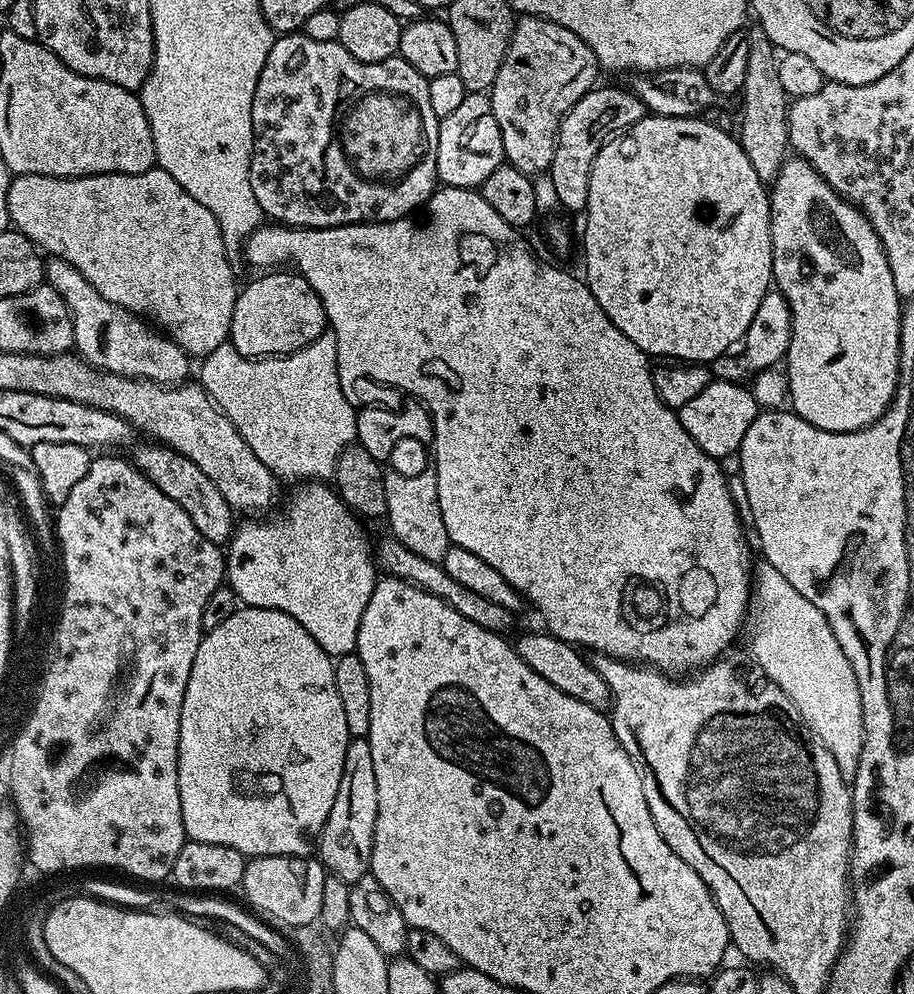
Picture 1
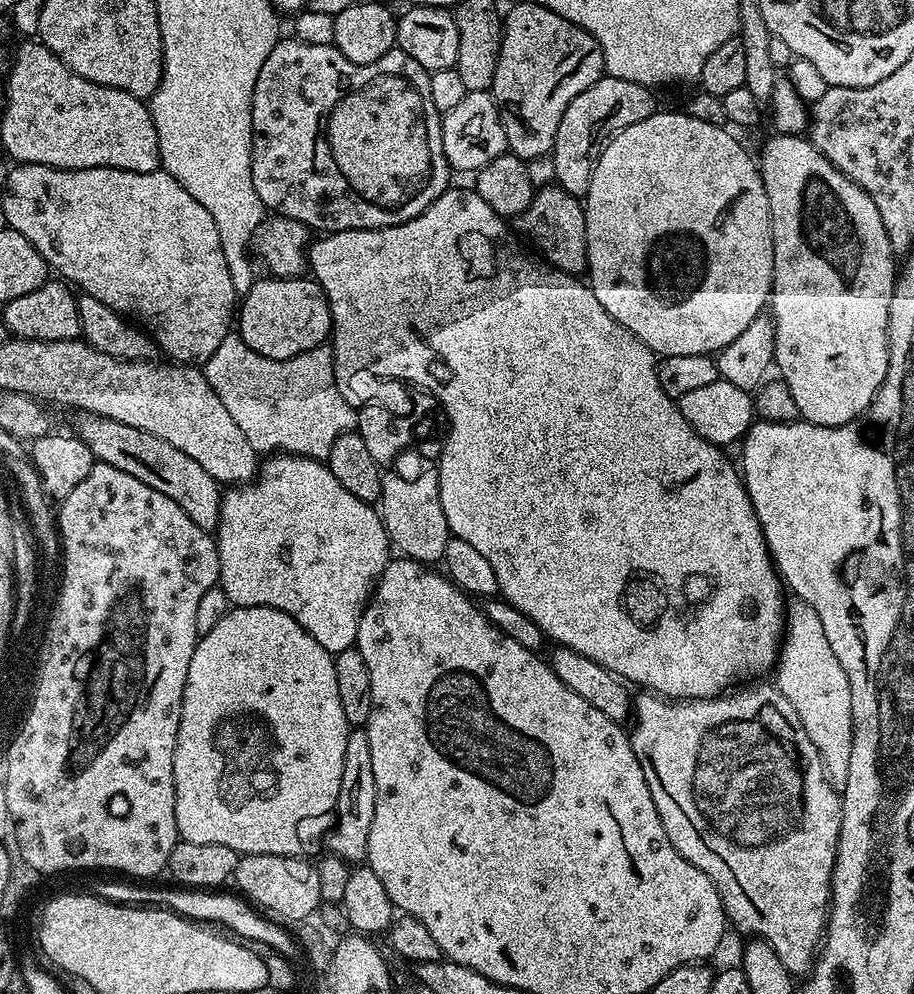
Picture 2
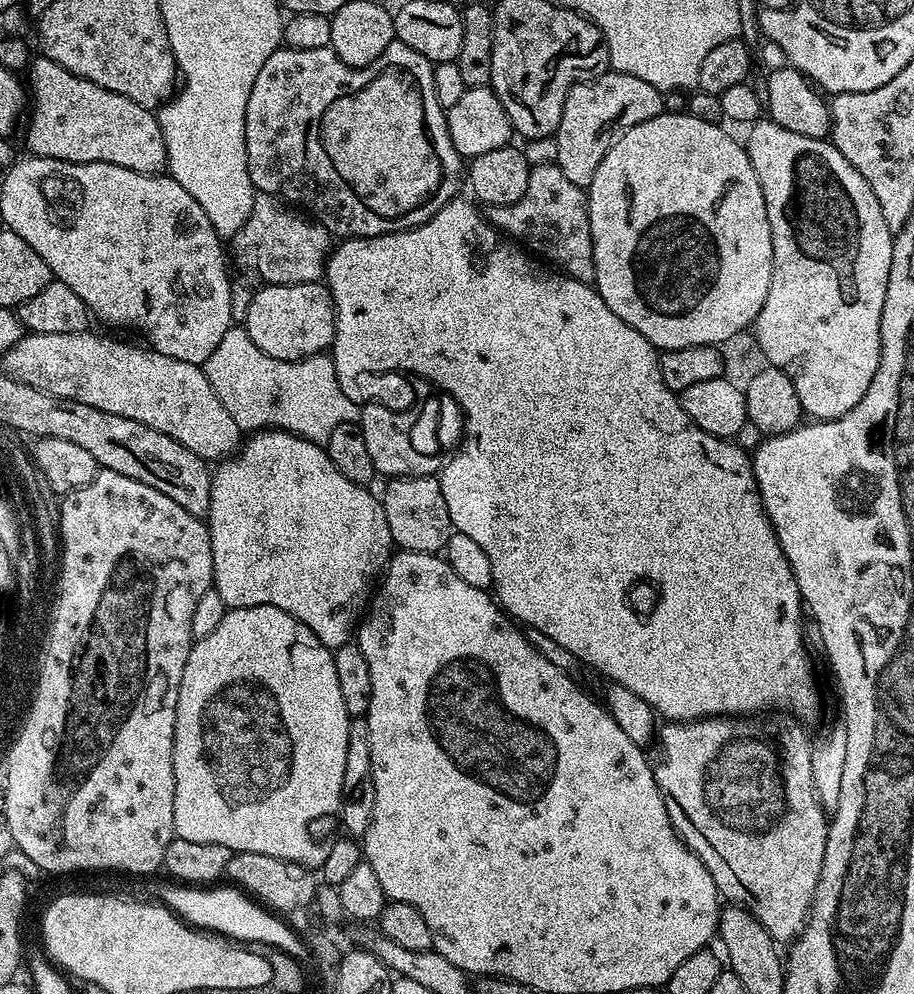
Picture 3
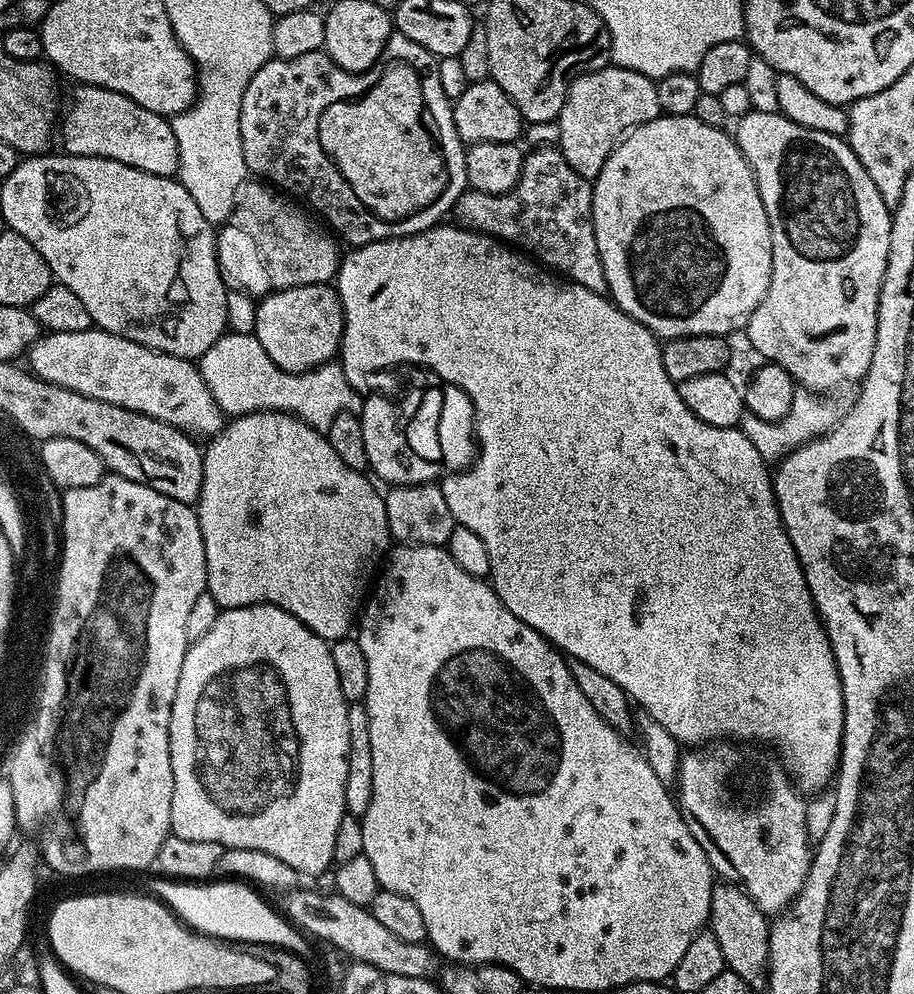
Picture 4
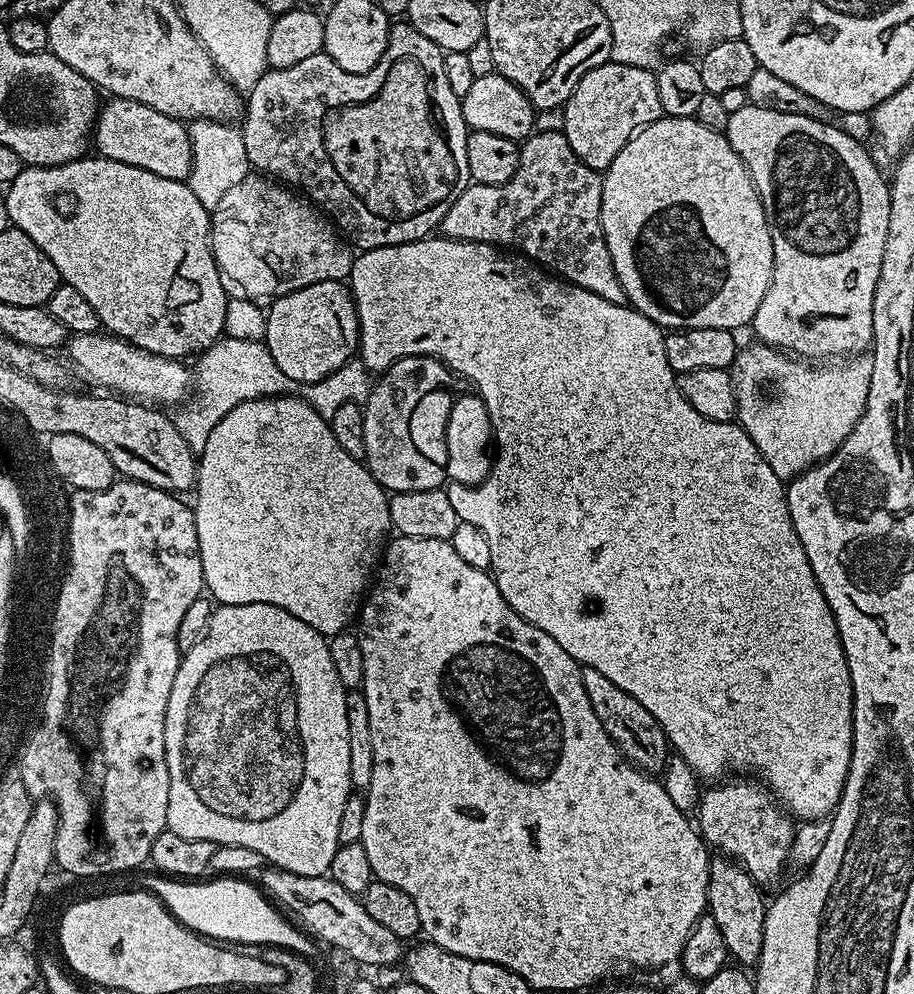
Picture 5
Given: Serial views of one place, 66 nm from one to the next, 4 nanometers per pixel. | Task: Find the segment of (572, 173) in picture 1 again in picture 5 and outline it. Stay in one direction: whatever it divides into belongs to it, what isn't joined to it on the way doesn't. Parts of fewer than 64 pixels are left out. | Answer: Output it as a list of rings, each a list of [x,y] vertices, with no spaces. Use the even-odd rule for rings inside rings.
[[[615,62],[594,66],[594,70],[582,74],[563,106],[562,131],[566,142],[570,142],[570,150],[574,150],[586,166],[603,173],[610,162],[618,158],[618,150],[626,146],[629,138],[664,115],[656,75],[652,68]]]

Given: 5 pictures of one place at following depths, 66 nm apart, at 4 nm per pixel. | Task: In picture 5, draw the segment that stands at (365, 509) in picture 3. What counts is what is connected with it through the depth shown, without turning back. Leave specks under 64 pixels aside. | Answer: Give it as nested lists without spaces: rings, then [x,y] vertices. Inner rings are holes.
[[[299,395],[263,396],[250,402],[242,402],[242,406],[234,406],[230,414],[210,430],[210,438],[206,438],[206,450],[198,454],[196,465],[196,525],[198,526],[198,550],[202,558],[202,574],[207,595],[217,605],[221,604],[273,604],[294,618],[302,618],[306,626],[314,626],[325,638],[331,638],[337,632],[345,631],[348,624],[357,619],[366,596],[366,589],[374,576],[374,569],[381,559],[390,536],[389,493],[372,477],[371,470],[363,460],[356,460],[342,446],[338,446],[338,438],[330,430],[327,419],[319,416],[311,406]]]

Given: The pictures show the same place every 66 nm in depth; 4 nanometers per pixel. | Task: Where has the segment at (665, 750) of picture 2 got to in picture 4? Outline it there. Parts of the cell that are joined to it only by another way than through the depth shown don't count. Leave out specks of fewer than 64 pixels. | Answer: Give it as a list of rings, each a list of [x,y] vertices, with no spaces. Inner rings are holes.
[[[713,742],[707,746],[693,747],[681,755],[680,770],[678,773],[678,789],[679,788],[680,796],[678,792],[678,807],[680,816],[686,822],[690,834],[694,834],[698,846],[702,846],[702,850],[710,862],[713,873],[715,873],[721,881],[740,885],[740,887],[748,893],[748,897],[766,914],[783,913],[785,909],[791,905],[792,901],[796,899],[797,894],[803,890],[814,855],[814,848],[810,843],[808,826],[806,824],[806,816],[808,814],[806,800],[800,789],[796,787],[792,777],[789,776],[788,769],[784,767],[783,763],[781,763],[771,751],[765,750],[763,747],[753,746],[748,742]]]

